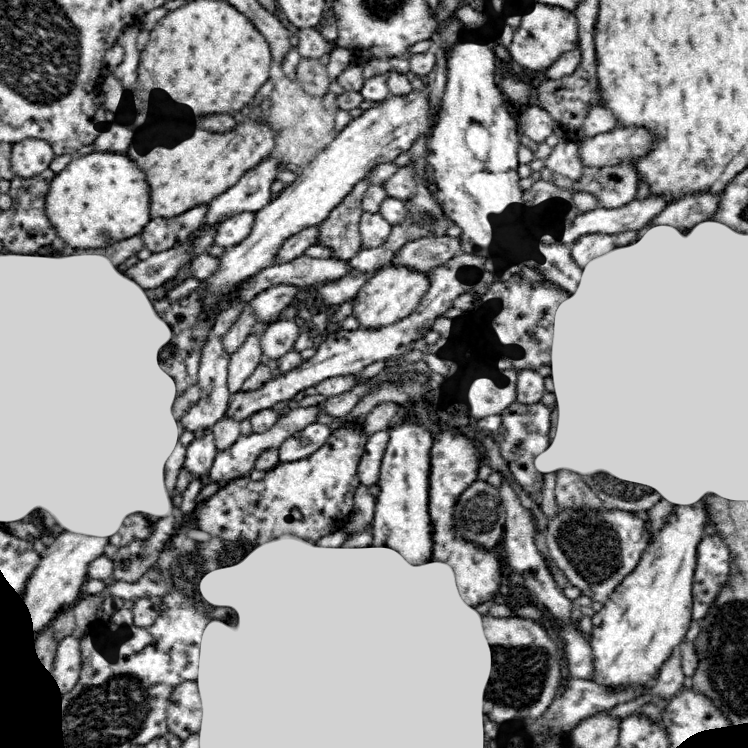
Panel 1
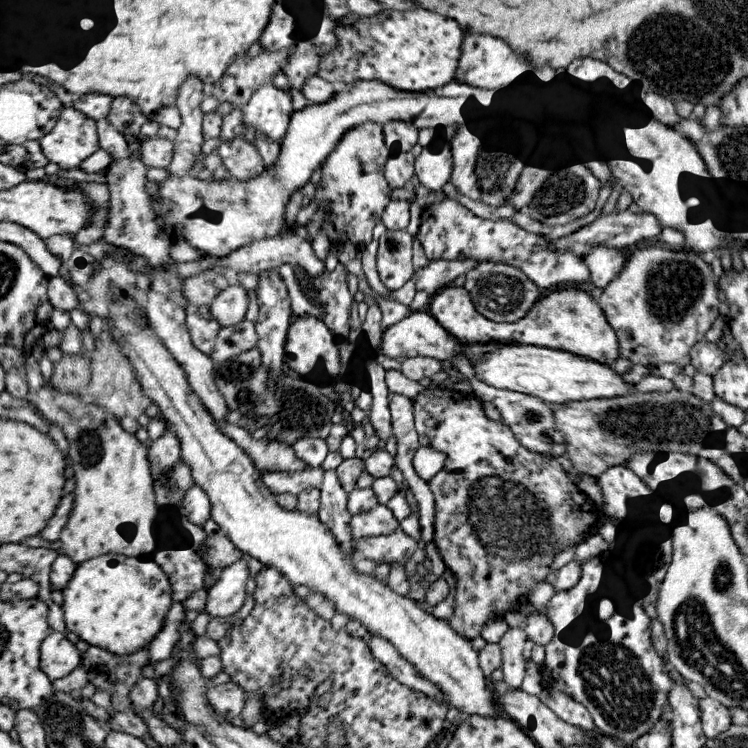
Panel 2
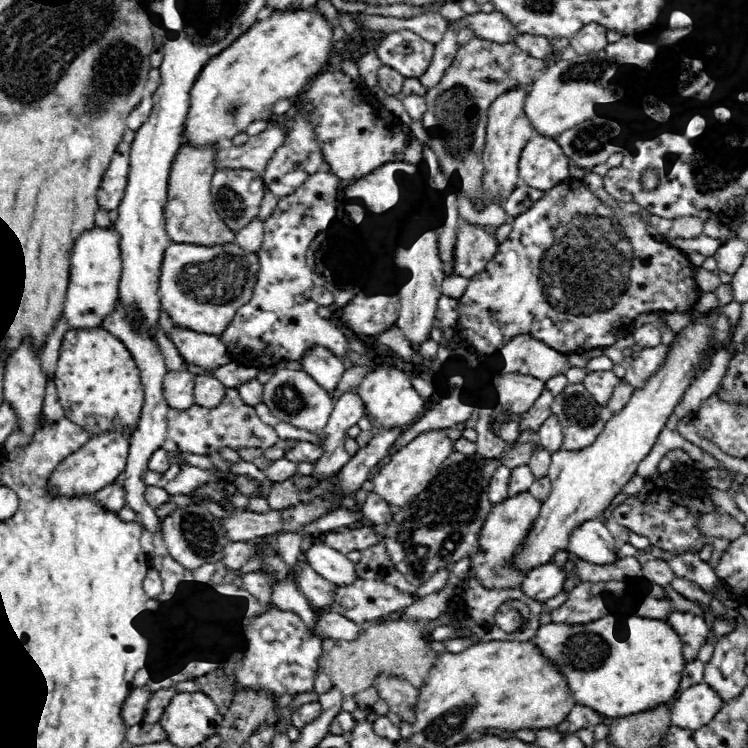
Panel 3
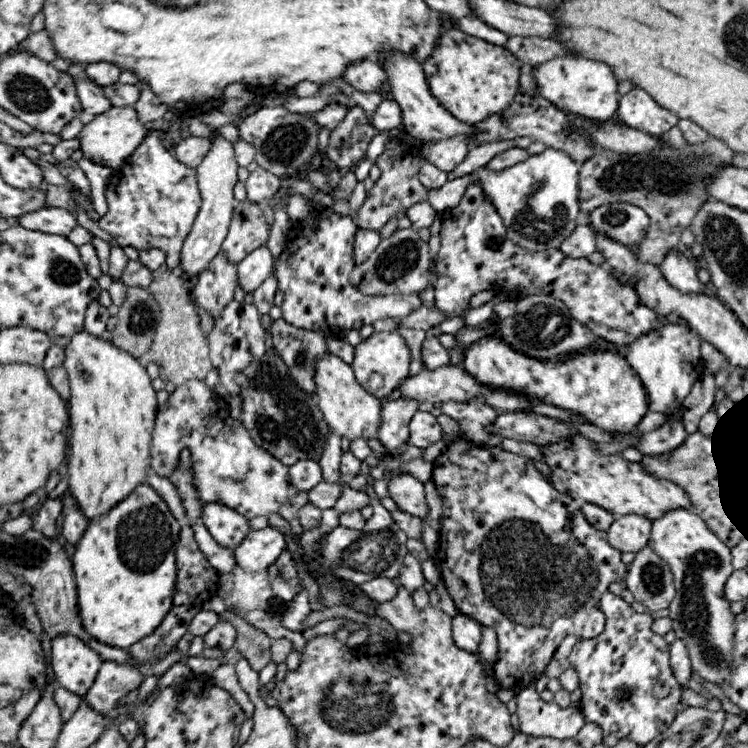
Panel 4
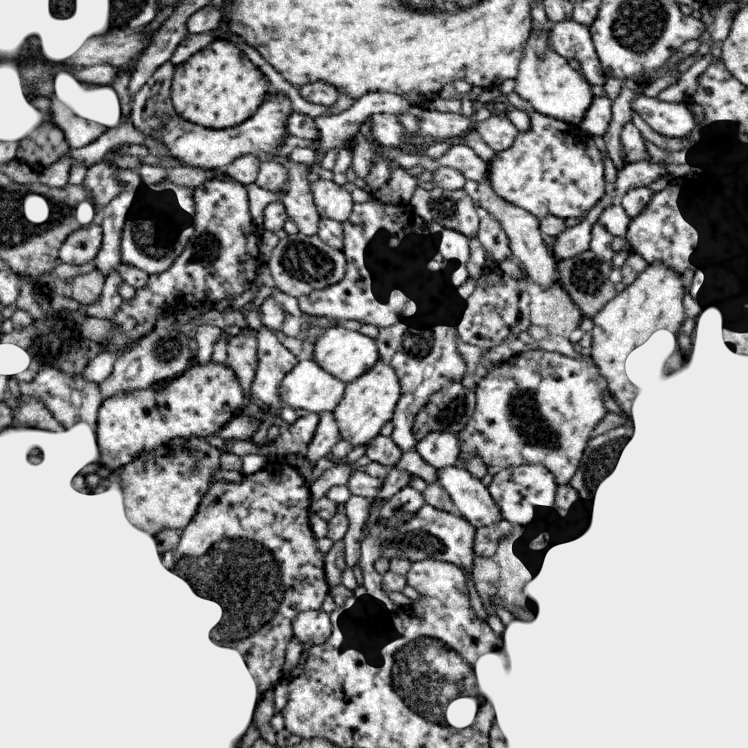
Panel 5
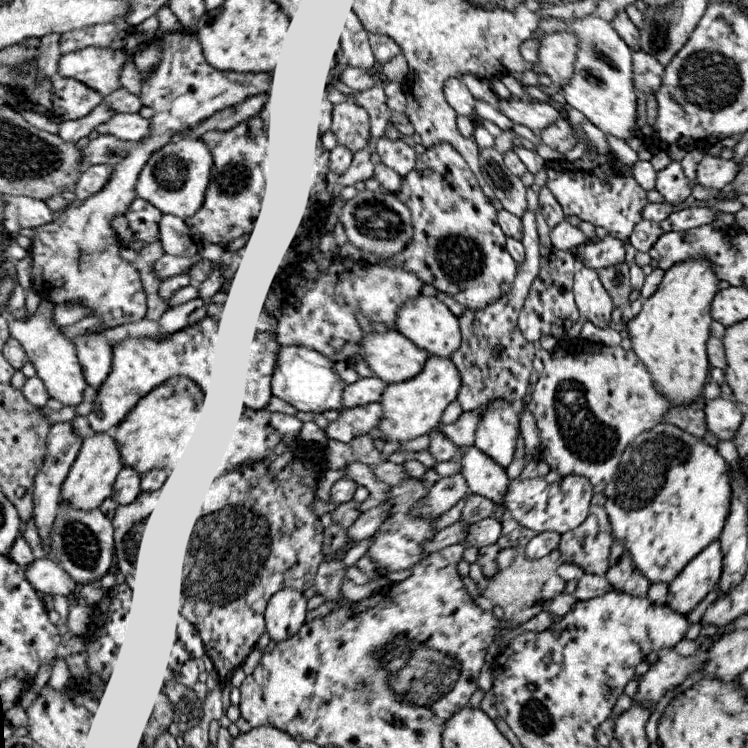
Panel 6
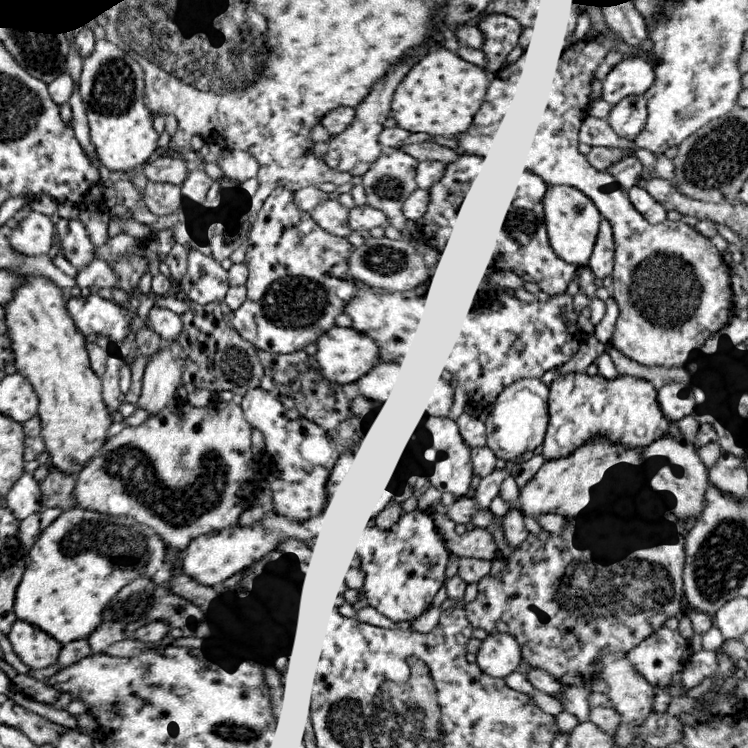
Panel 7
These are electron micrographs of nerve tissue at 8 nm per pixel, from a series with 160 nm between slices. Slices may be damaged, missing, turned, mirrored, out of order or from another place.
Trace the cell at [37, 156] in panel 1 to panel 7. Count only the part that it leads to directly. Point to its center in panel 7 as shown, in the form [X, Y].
[32, 645]

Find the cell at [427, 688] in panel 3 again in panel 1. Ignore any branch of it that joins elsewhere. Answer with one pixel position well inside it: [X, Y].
[186, 167]

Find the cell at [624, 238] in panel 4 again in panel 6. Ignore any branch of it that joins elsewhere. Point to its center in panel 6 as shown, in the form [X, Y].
[94, 178]

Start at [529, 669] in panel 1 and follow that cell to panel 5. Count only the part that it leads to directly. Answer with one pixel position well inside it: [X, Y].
[70, 398]

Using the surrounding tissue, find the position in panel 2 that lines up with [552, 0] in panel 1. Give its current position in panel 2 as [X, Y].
[31, 125]

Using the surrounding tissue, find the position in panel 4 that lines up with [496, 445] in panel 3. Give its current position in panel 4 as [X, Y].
[346, 469]

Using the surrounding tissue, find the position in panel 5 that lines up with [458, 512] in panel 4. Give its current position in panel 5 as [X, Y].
[294, 518]

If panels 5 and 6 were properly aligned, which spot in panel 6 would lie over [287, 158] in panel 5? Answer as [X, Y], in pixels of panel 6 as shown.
[360, 106]

